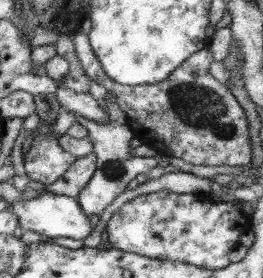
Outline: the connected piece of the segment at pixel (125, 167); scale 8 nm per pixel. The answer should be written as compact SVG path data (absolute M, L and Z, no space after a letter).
M78 114L74 115L77 118L77 123L86 127L88 139L94 146L93 153L97 157L97 169L78 196L80 207L91 219L92 214L101 215L115 198L129 189L135 183L137 175L147 174L153 167L157 166L160 157L139 157L132 154L130 141L134 138L134 134L126 124L119 125L119 123L111 123L111 121L107 124L99 124L88 118L80 117Z

